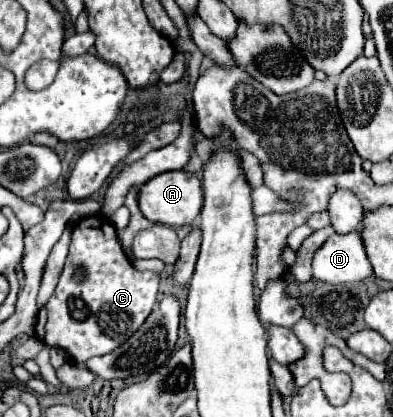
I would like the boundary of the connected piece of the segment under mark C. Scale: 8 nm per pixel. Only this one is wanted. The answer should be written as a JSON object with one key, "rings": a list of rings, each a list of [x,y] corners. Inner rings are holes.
{"rings":[[[84,217],[74,225],[70,253],[60,273],[58,287],[50,301],[40,309],[38,333],[40,341],[64,349],[76,365],[84,365],[92,357],[106,355],[120,347],[150,315],[156,293],[158,273],[138,271],[118,247],[114,225],[102,217]],[[78,265],[86,267],[86,281],[76,283],[72,273]]]}

